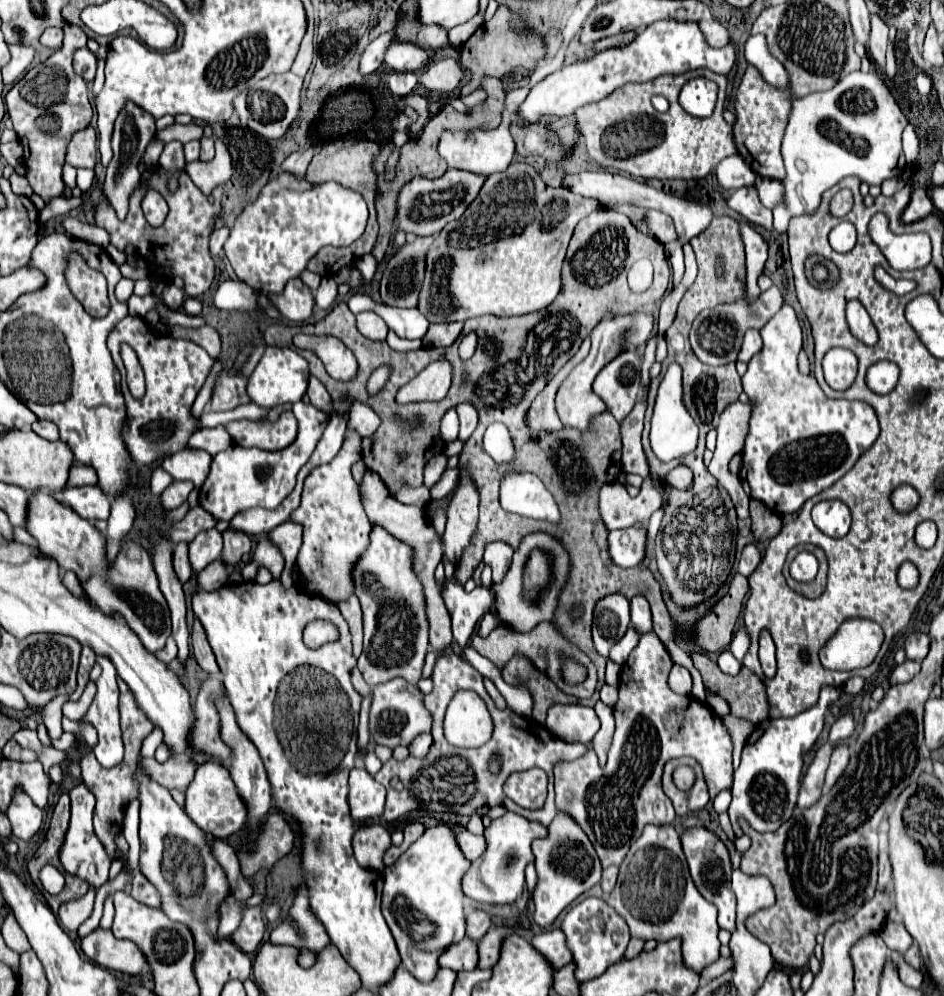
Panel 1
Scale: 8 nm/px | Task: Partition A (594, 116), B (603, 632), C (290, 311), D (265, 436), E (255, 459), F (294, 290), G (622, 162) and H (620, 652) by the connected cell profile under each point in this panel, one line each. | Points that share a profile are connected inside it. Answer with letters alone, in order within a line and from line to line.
A G
B
C F
D
E
H

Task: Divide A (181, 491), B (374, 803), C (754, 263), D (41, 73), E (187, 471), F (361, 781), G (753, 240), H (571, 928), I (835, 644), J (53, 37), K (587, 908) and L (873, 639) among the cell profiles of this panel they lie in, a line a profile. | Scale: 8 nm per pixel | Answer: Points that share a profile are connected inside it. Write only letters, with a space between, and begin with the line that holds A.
A
B F
C G
D
E
H K
I L
J

